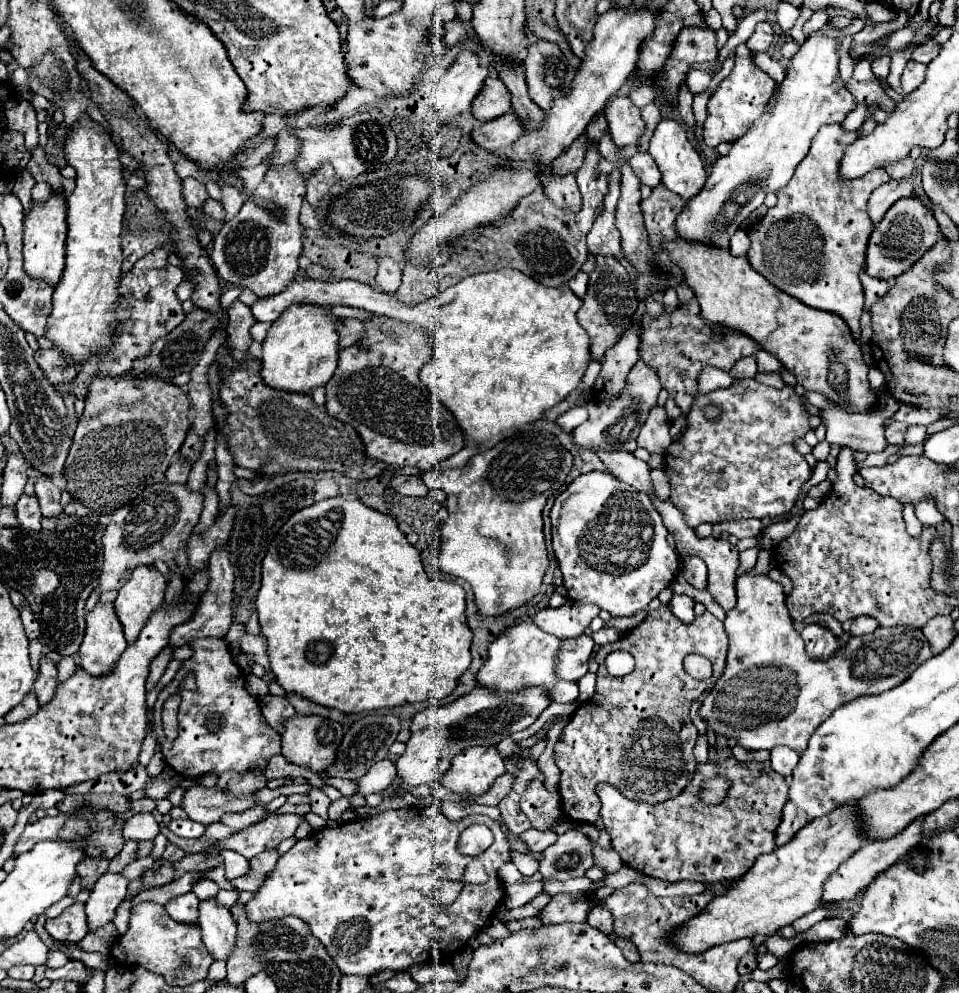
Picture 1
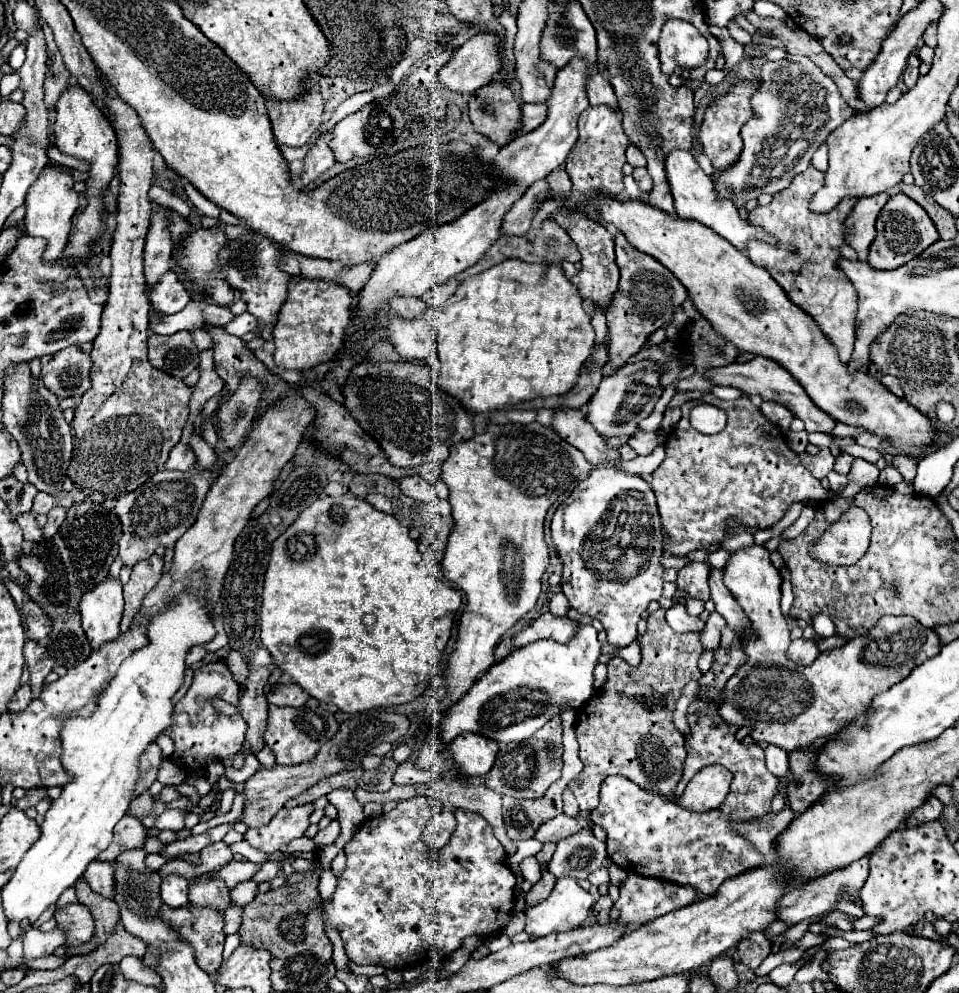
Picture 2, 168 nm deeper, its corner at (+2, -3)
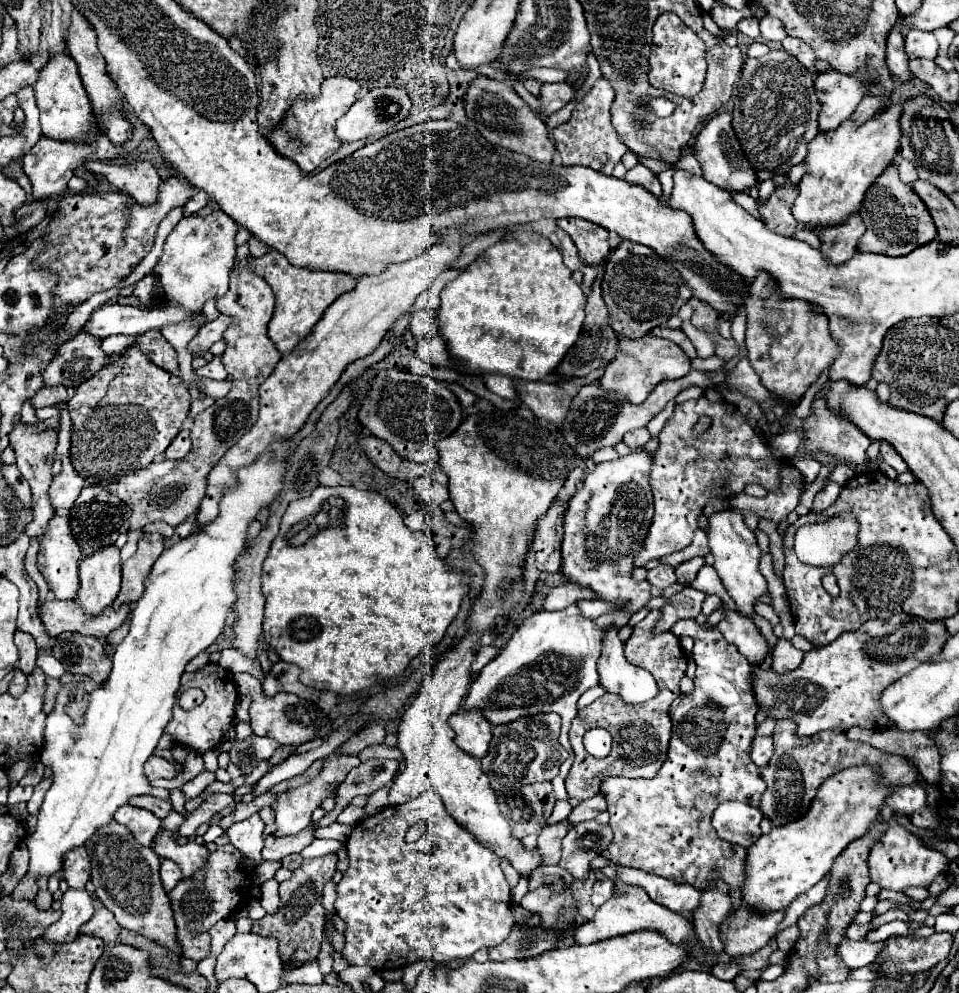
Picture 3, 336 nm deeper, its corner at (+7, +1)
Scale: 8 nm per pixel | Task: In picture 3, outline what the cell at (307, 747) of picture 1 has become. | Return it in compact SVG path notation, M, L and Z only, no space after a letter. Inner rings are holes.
M235 673L233 679L239 694L249 695L252 698L250 725L256 735L272 737L280 745L302 745L316 739L320 729L328 725L328 715L322 709L318 709L318 705L312 701L300 699L298 695L292 693L278 693L274 697L266 697L262 693L261 682L247 673Z

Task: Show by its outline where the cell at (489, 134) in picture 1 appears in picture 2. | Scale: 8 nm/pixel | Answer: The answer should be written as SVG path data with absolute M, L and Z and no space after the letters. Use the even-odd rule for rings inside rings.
M525 103L523 105L523 133L539 127L547 117L547 103Z

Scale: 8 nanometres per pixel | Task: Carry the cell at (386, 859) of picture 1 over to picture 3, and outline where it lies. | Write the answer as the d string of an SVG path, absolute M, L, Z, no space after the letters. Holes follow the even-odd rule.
M424 791L422 795L412 799L410 803L402 803L398 807L390 805L390 807L382 809L378 815L362 819L354 827L350 839L346 841L346 851L348 851L348 863L350 865L348 865L342 881L338 883L338 899L336 899L334 907L336 907L338 917L346 923L346 931L344 931L346 945L342 949L342 955L350 961L350 965L370 965L376 971L382 971L382 969L404 967L404 965L410 965L410 963L420 961L420 959L428 959L432 963L444 963L444 961L450 961L450 959L472 957L482 947L496 947L496 945L500 945L510 935L510 929L516 923L514 915L512 915L512 909L510 909L510 887L508 887L508 883L506 883L506 879L504 879L504 875L500 871L500 857L494 855L494 851L490 851L486 845L482 845L468 829L464 829L446 811L442 799L438 799L438 795L434 795L434 791ZM418 821L426 821L428 823L428 833L424 833L418 843L406 843L404 835L406 835L408 827L418 823Z

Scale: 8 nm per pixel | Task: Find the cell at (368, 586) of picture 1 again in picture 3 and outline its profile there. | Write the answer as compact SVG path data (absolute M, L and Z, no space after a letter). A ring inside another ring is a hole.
M318 485L312 495L296 499L288 505L282 523L280 523L280 535L272 541L268 557L262 563L262 593L266 597L264 605L264 639L266 643L280 655L282 661L298 665L302 669L300 681L312 689L318 691L332 691L336 695L354 695L360 691L370 689L376 685L376 681L384 681L390 677L404 675L410 661L426 647L440 643L440 639L446 633L446 627L456 617L462 597L468 591L468 579L462 577L456 569L448 567L438 555L436 547L430 535L426 533L414 533L404 525L404 519L400 511L386 501L382 495L374 491L360 491L354 487L338 485L338 487L322 487Z

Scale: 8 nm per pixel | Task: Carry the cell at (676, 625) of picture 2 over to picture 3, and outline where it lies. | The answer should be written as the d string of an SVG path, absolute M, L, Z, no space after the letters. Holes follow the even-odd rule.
M678 619L672 625L674 635L690 635L694 639L692 657L696 661L694 691L690 695L680 695L670 707L672 719L672 739L668 749L668 759L662 771L652 779L626 779L626 777L606 777L600 785L600 793L608 803L610 827L614 839L602 855L612 863L642 869L646 873L662 875L676 883L692 883L694 887L706 891L712 889L720 879L730 891L742 889L746 879L746 849L722 841L712 827L712 813L724 801L742 801L752 807L760 807L760 797L766 791L760 767L750 759L752 739L756 737L754 715L758 705L754 693L750 691L750 663L744 659L734 645L730 645L718 629L706 631L694 619Z

